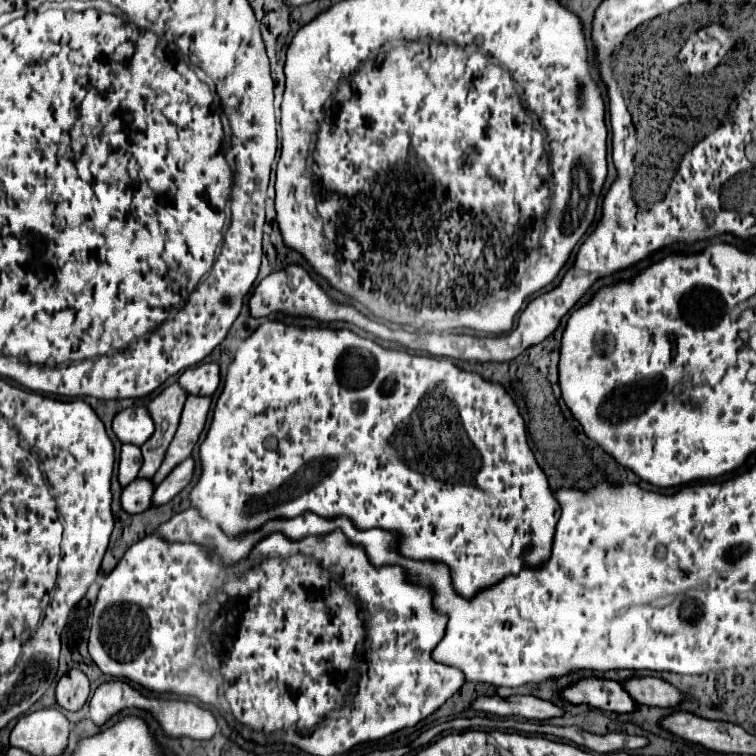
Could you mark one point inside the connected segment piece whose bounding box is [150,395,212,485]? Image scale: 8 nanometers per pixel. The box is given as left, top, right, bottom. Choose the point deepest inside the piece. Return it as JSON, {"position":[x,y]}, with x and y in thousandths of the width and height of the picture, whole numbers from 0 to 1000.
{"position":[254,557]}

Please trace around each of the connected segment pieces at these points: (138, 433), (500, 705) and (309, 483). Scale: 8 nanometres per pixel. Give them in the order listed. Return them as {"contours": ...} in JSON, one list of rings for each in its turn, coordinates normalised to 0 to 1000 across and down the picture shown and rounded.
{"contours":[[[[169,538],[153,546],[148,557],[148,570],[159,581],[159,586],[188,589],[201,575],[204,560],[193,538]]],[[[659,919],[630,922],[622,935],[630,940],[661,946],[661,948],[690,948],[698,954],[720,954],[720,951],[743,946],[741,935],[704,919],[677,919],[672,925],[664,925]]],[[[349,425],[328,448],[323,448],[302,485],[278,567],[265,589],[265,615],[265,634],[249,655],[251,671],[257,671],[265,684],[286,692],[304,713],[339,702],[360,687],[389,687],[402,679],[418,679],[429,687],[460,684],[476,702],[492,697],[524,702],[529,708],[524,729],[532,737],[590,747],[595,753],[601,782],[614,792],[627,792],[635,782],[653,776],[672,761],[685,761],[693,750],[712,753],[720,747],[728,739],[733,702],[741,684],[741,668],[730,655],[725,631],[709,612],[698,589],[696,565],[685,536],[661,507],[643,504],[638,496],[624,491],[611,491],[593,472],[545,470],[537,462],[505,459],[463,435],[394,433],[378,430],[376,425]]]]}

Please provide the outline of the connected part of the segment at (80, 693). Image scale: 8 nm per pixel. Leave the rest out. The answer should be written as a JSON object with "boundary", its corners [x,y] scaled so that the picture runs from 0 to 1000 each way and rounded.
{"boundary":[[[93,885],[79,896],[74,906],[74,930],[82,938],[103,940],[114,930],[116,917],[119,917],[116,896],[106,885]]]}

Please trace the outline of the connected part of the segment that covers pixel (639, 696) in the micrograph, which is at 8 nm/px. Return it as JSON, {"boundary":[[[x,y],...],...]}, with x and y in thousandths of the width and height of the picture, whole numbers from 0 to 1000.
{"boundary":[[[831,896],[823,909],[841,930],[862,935],[892,935],[905,925],[894,909],[870,896]]]}

